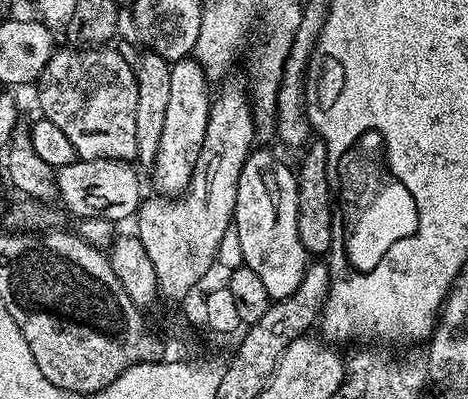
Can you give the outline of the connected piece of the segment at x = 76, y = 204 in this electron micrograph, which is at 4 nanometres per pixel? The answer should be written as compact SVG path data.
M82 159L62 163L56 168L57 194L62 203L78 220L103 218L110 221L136 216L143 202L141 179L132 162L123 159Z

